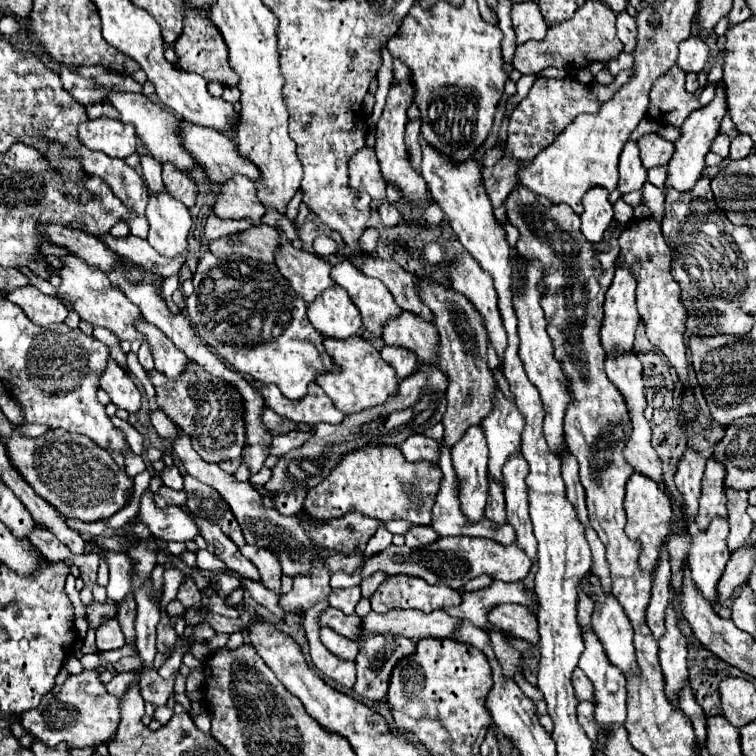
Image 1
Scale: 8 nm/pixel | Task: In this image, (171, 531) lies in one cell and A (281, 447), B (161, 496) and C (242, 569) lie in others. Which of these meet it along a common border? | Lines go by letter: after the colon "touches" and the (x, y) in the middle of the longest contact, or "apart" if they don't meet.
A: apart
B: touches (164, 507)
C: touches (197, 524)

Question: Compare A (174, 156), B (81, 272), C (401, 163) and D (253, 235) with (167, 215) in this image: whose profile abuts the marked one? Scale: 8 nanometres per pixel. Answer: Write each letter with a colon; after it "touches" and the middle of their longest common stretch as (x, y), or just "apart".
A: apart
B: apart
C: apart
D: apart

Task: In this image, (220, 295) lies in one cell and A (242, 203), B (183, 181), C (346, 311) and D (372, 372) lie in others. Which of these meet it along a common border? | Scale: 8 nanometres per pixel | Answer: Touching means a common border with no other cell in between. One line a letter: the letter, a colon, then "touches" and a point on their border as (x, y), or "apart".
A: apart
B: apart
C: touches (312, 324)
D: touches (332, 359)

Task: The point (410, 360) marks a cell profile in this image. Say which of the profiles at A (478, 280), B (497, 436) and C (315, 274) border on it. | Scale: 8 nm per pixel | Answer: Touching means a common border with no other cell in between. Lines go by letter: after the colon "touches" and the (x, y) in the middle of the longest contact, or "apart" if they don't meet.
A: apart
B: apart
C: apart

